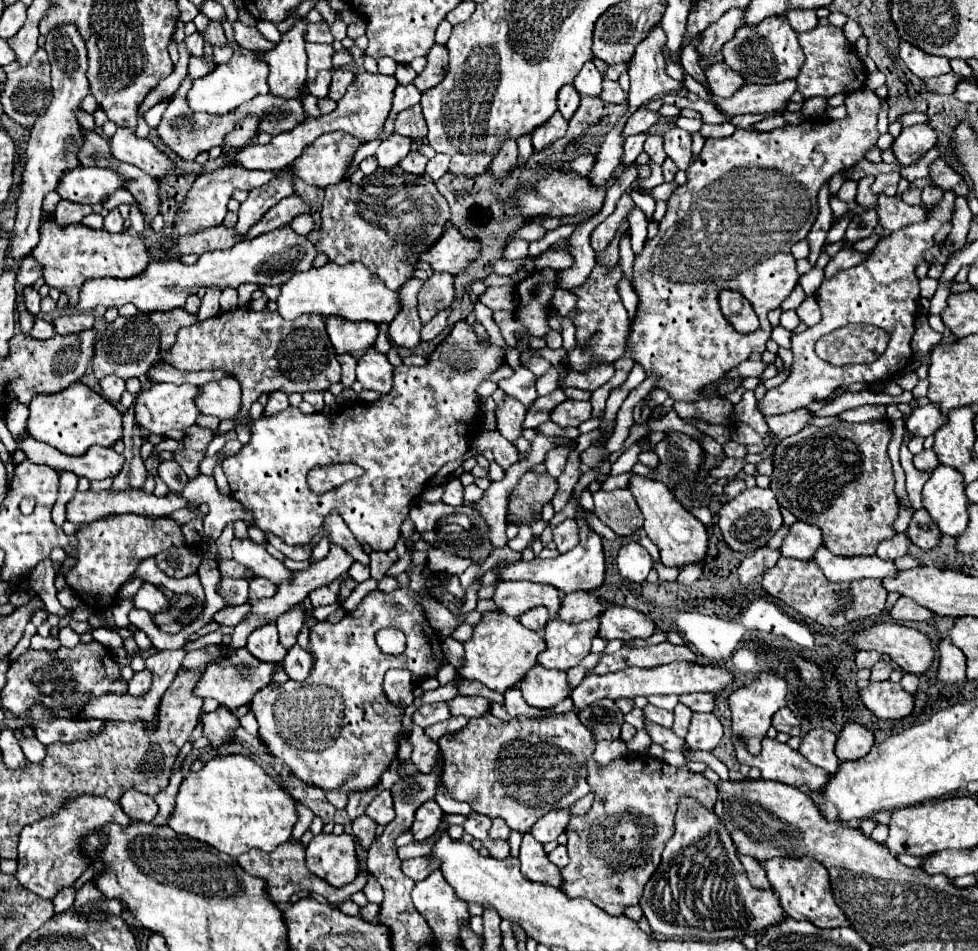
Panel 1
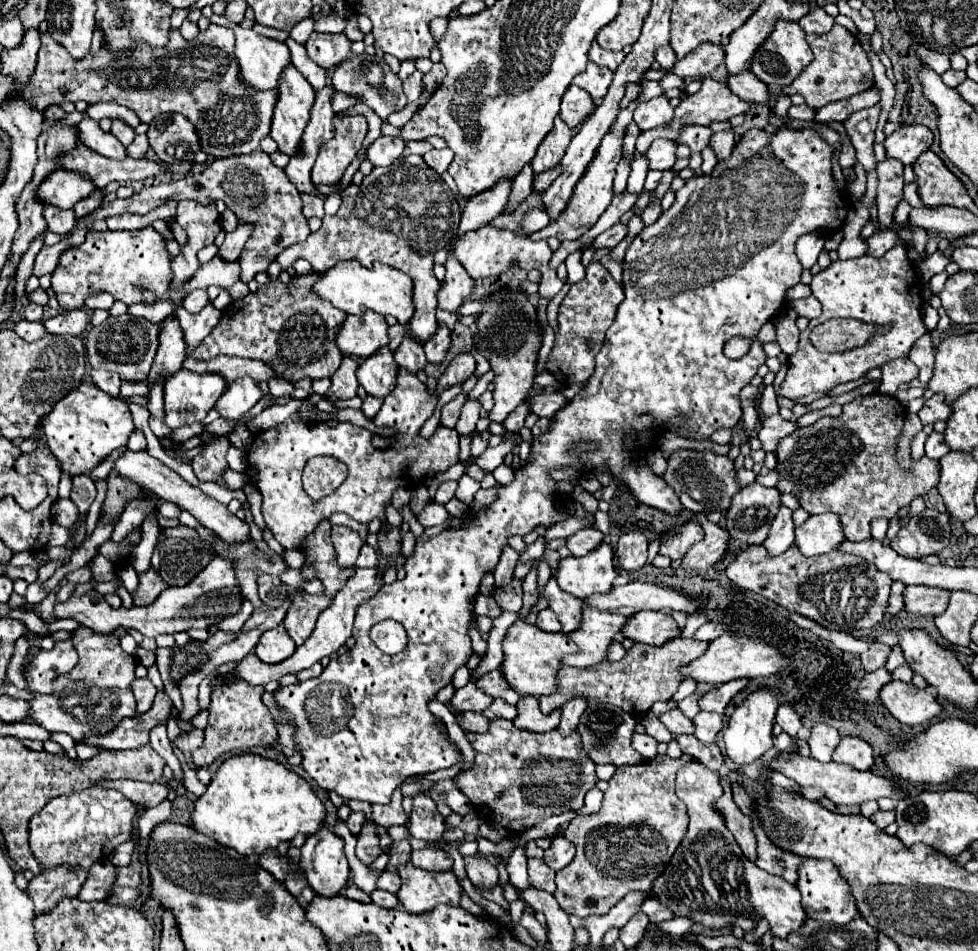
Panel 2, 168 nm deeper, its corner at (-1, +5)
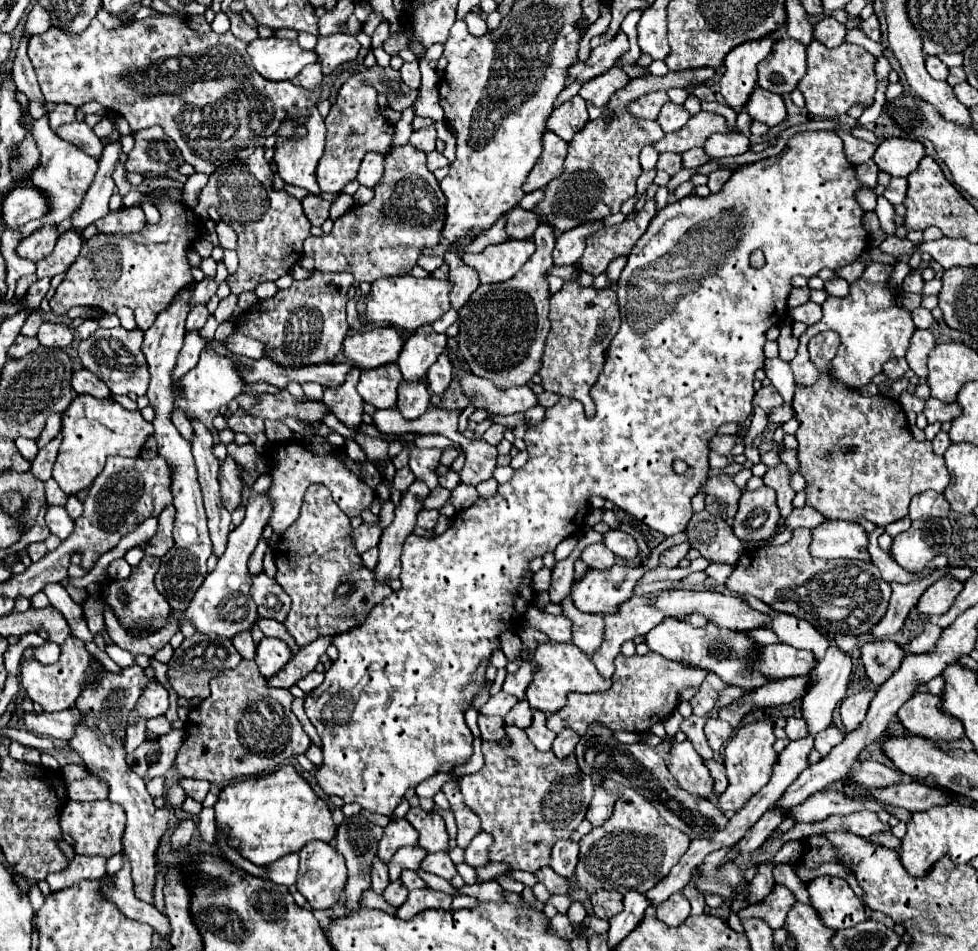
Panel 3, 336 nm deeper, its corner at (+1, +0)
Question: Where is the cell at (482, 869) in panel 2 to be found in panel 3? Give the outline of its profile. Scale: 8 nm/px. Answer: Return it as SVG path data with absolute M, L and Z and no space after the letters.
M485 831L477 833L473 837L473 841L467 845L465 849L465 863L471 865L471 867L483 867L489 863L489 857L487 857L487 847L493 843L491 835L487 835Z

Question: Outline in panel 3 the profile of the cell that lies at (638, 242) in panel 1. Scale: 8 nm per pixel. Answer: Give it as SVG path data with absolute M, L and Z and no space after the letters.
M645 145L641 149L641 167L643 167L643 171L653 169L655 163L657 163L657 157L659 157L659 153L653 149L653 145Z

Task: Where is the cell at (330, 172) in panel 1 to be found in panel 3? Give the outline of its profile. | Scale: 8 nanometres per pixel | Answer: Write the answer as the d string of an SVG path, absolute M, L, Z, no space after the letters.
M351 75L349 81L345 81L343 87L339 89L337 101L325 119L327 145L325 145L325 155L317 167L317 183L321 191L341 193L341 189L355 179L361 159L365 157L367 151L375 151L383 155L391 149L391 137L395 133L395 127L385 117L381 119L377 95L379 93L361 75Z

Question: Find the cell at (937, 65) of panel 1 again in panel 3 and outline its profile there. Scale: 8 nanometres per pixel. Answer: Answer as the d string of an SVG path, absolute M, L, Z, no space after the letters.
M927 57L927 71L933 75L933 79L945 81L949 75L949 69L941 63L939 57Z

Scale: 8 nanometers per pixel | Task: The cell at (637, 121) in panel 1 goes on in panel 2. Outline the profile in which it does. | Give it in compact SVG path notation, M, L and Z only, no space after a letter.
M657 96L653 100L641 102L641 106L637 106L633 120L639 126L639 130L651 130L657 128L665 122L669 122L673 118L673 108L669 106L669 100L665 96Z

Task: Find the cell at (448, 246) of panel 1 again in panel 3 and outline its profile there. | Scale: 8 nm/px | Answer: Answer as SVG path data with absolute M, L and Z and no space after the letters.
M509 239L499 245L489 245L483 253L465 255L463 263L479 273L481 283L503 283L527 263L533 251L535 243L531 239Z

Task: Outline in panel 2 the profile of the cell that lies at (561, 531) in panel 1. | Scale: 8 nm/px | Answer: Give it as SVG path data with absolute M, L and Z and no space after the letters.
M589 526L589 528L577 530L573 536L569 536L567 538L567 548L571 550L573 556L585 556L595 546L599 546L601 540L603 540L603 534L597 528Z

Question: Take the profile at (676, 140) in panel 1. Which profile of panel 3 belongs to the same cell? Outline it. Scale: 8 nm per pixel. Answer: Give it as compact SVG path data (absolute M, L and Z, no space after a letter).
M717 133L707 139L705 151L715 159L743 155L745 151L749 151L749 137L741 133L725 133L725 135Z

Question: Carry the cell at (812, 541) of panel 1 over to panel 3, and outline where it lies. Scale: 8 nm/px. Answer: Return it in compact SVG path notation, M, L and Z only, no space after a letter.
M825 521L813 531L811 555L821 559L859 559L871 563L867 555L869 533L851 521Z

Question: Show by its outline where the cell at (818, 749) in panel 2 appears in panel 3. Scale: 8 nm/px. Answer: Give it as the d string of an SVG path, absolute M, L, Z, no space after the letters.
M829 725L827 729L819 731L819 735L815 735L815 749L825 757L825 755L827 755L835 745L839 745L843 739L845 739L845 735L843 735L837 727Z

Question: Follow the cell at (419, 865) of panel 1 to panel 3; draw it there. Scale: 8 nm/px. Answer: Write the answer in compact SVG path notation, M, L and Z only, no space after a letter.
M427 853L427 857L421 863L421 869L427 873L433 873L433 875L439 875L447 881L451 881L457 875L455 863L451 861L449 853Z

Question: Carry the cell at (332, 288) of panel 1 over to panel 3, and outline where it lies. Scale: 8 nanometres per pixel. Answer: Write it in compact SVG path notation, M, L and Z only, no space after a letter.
M383 277L371 283L371 299L367 301L367 319L371 323L391 323L399 329L417 329L425 323L435 323L443 313L451 309L449 305L451 281L441 281L435 277L415 279L403 277Z

